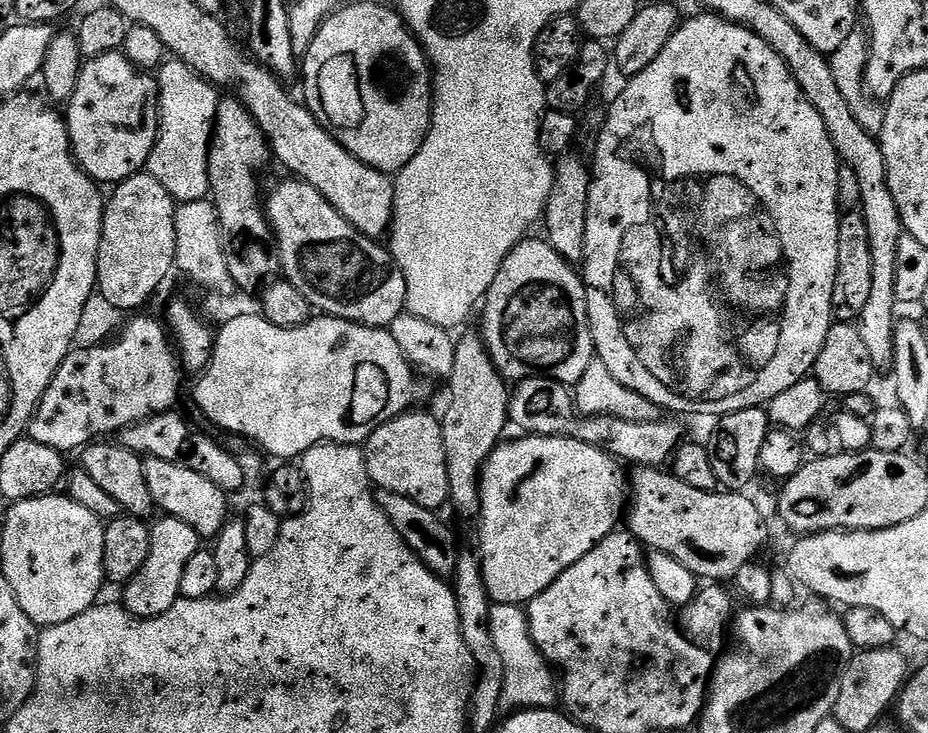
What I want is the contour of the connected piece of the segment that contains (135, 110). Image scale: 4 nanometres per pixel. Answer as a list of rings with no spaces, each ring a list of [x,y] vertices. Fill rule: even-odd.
[[[123,51],[85,60],[66,108],[72,154],[97,185],[115,186],[147,165],[160,125],[160,82],[151,71],[130,62]]]

